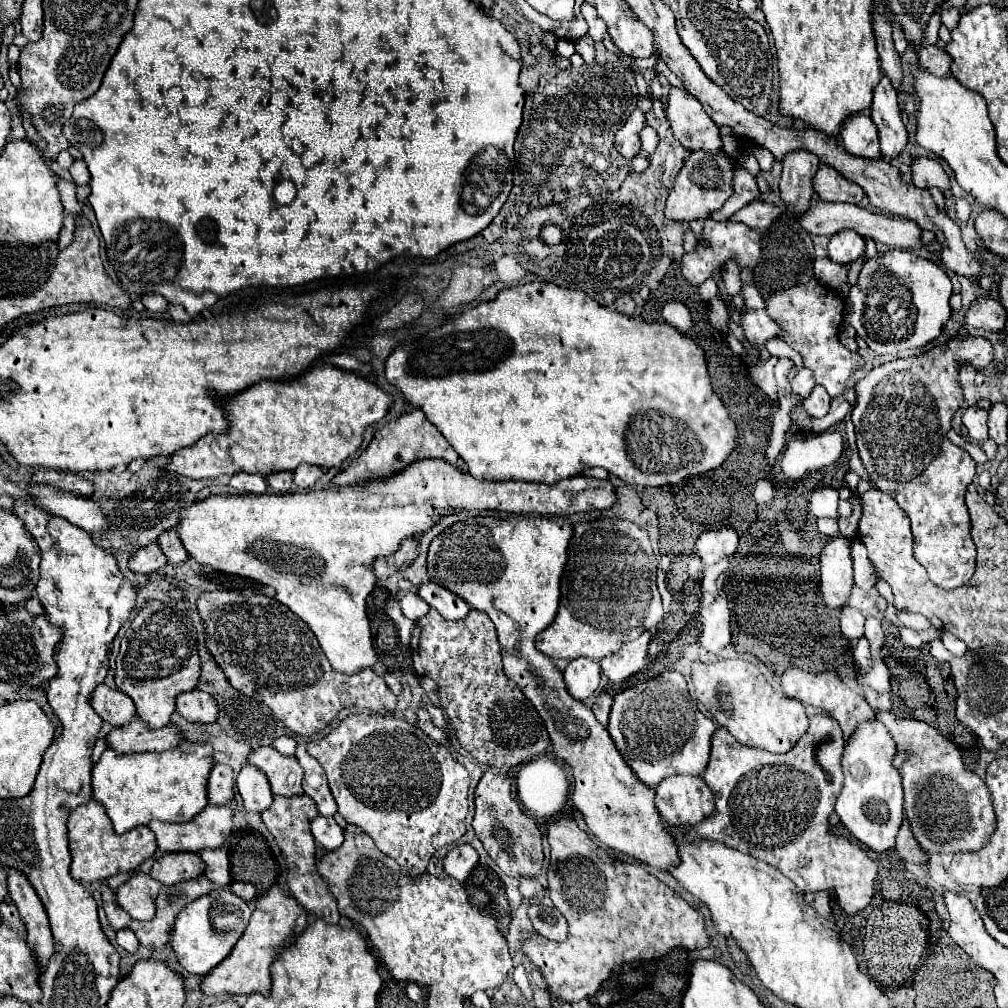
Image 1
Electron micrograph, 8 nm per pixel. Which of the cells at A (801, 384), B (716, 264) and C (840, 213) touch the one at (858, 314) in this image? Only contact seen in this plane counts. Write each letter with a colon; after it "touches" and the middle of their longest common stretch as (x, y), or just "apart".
A: apart
B: apart
C: touches (900, 248)

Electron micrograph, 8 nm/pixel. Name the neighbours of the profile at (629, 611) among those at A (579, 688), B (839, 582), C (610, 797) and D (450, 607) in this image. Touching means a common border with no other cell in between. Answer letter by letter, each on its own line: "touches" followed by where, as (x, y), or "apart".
A: touches (585, 657)
B: apart
C: touches (559, 597)
D: apart

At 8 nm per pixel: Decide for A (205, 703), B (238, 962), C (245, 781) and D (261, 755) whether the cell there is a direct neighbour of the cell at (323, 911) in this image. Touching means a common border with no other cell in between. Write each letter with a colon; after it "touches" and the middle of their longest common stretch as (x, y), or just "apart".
A: apart
B: touches (294, 897)
C: touches (269, 806)
D: touches (288, 796)

